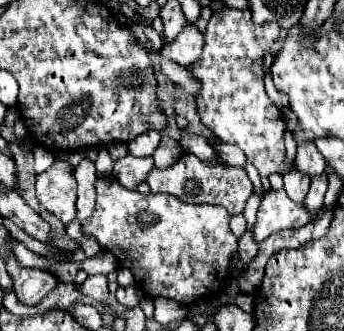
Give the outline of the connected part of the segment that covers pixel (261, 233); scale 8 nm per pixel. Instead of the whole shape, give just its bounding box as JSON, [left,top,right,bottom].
[252,190,310,244]

